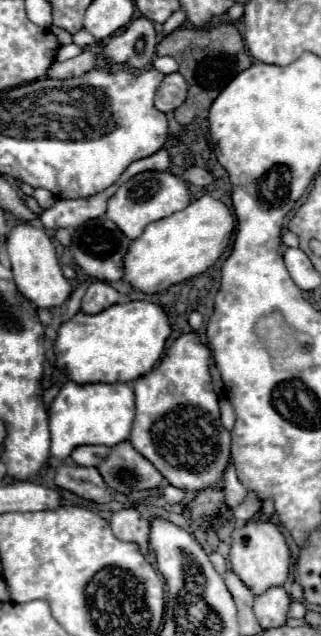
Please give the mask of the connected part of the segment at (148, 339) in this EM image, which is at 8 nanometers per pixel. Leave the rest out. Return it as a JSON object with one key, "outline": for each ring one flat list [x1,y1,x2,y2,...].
{"outline":[[126,302,110,306,100,314,76,312,58,328,54,340,56,366,68,372,76,384,130,382,146,374,164,354,172,328,166,312,152,302]]}

